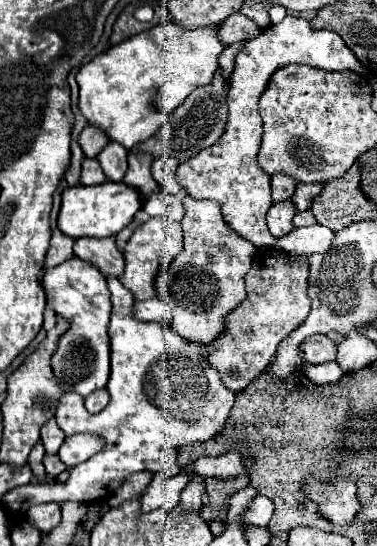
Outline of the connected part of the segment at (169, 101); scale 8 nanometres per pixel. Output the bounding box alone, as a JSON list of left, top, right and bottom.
[76,22,226,150]

